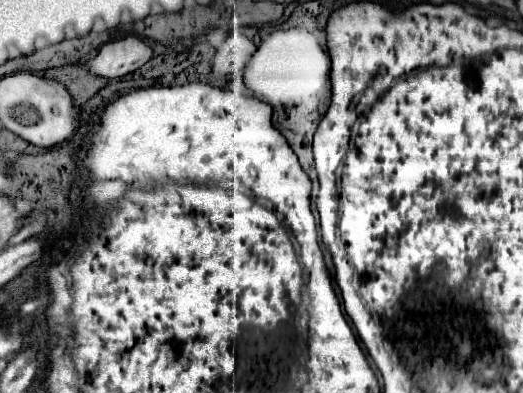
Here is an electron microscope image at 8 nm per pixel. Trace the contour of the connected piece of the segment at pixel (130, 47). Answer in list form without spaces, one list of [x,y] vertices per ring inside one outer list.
[[[125,36],[115,42],[107,42],[99,54],[89,62],[89,72],[105,78],[121,78],[141,68],[153,58],[153,50],[137,36]]]

